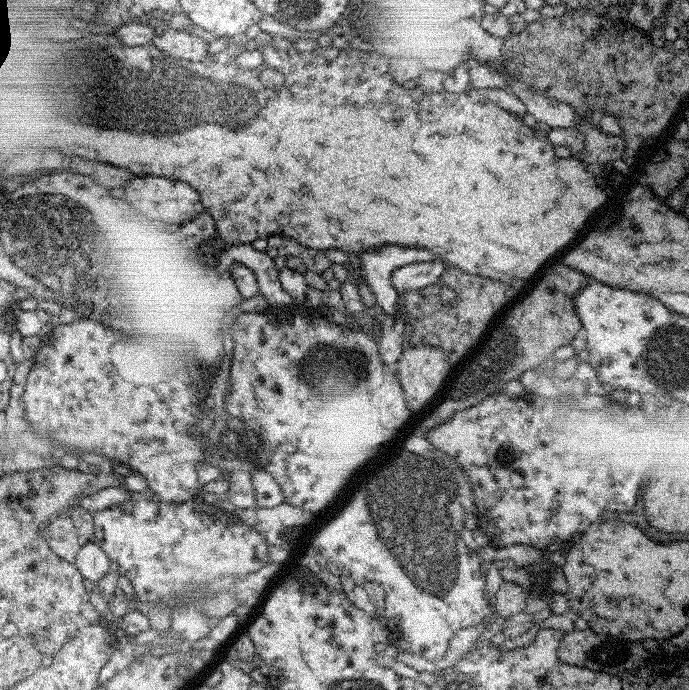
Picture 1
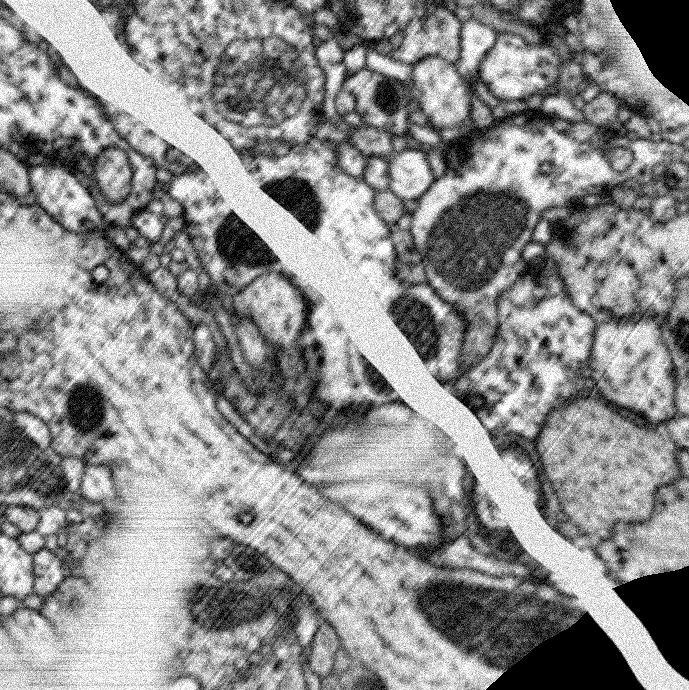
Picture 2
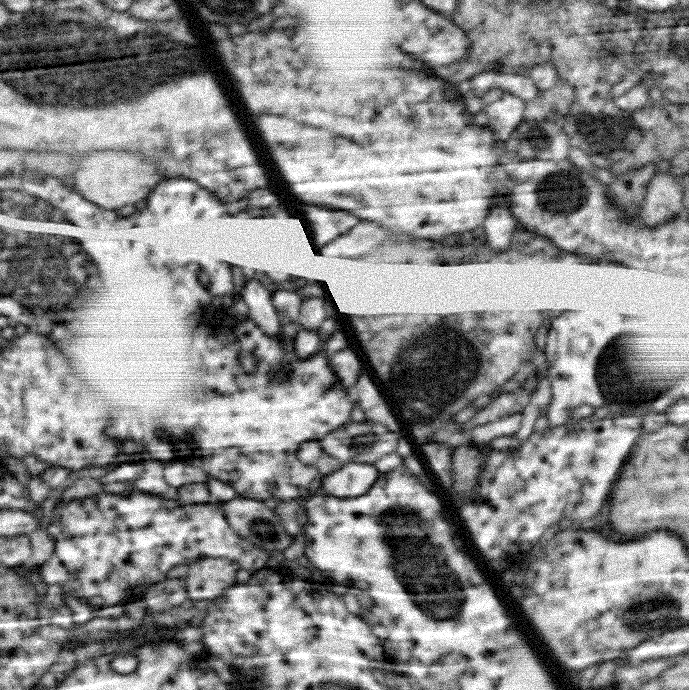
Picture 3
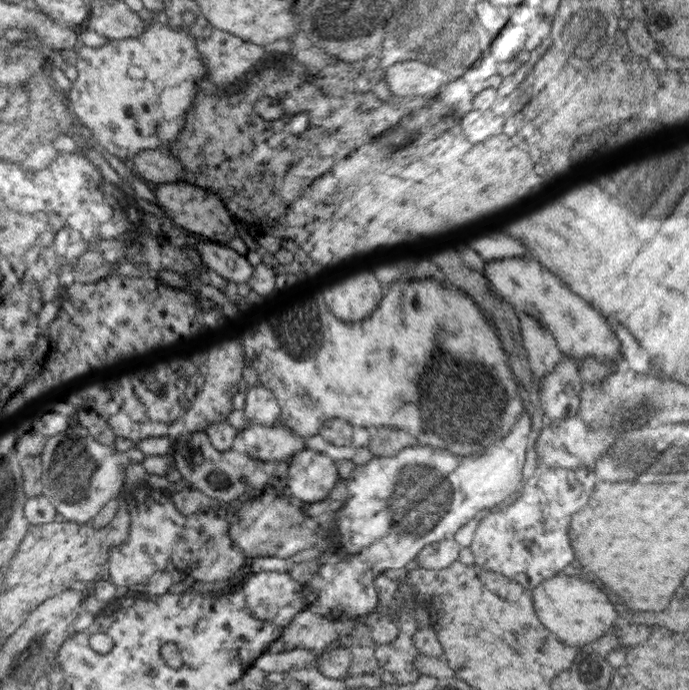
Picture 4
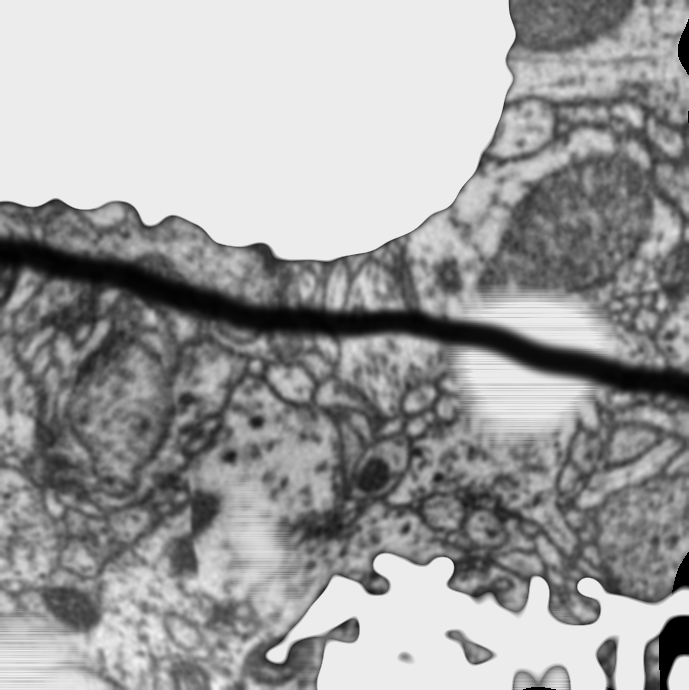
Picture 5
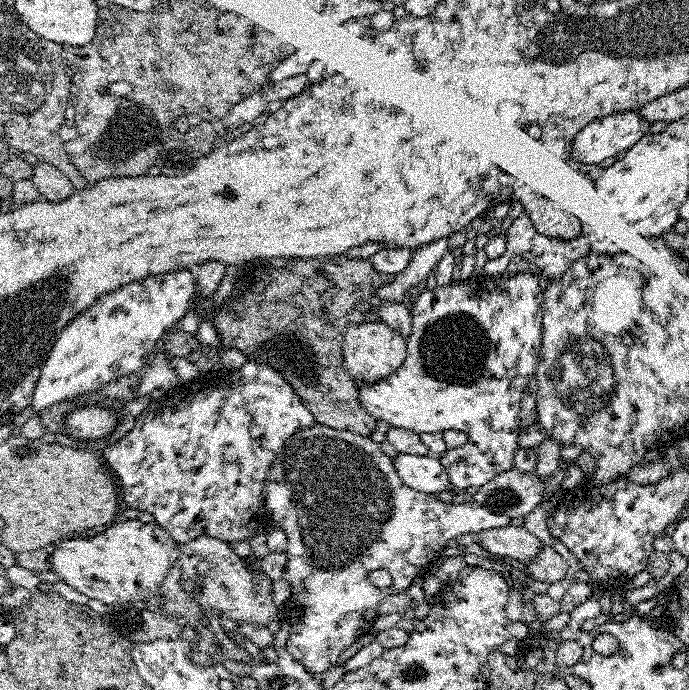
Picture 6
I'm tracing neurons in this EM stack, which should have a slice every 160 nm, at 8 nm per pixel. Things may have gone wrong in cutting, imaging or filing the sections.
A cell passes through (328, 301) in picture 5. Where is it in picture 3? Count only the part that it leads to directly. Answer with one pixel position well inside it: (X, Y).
(261, 310)

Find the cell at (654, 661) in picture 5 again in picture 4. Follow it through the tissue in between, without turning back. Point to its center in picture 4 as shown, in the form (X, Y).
(131, 688)

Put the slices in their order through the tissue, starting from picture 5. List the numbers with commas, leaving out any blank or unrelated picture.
5, 3, 1, 6, 2, 4

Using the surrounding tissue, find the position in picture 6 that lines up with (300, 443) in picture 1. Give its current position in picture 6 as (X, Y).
(498, 416)

